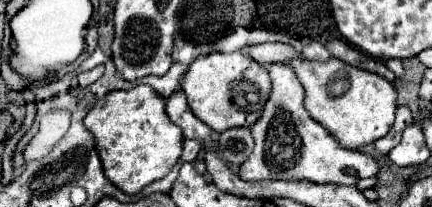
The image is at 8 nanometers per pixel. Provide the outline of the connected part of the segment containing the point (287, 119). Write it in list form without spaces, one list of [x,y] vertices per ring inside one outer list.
[[[274,64],[268,72],[272,78],[272,94],[260,120],[250,128],[256,148],[240,166],[238,176],[242,180],[308,180],[314,184],[354,186],[358,180],[378,174],[380,164],[374,156],[344,148],[322,124],[312,120],[304,108],[304,88],[292,68]]]

